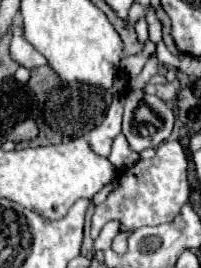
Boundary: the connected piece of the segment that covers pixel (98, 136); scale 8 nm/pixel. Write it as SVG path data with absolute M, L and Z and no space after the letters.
M113 99L105 121L85 135L85 141L89 143L95 155L101 157L109 155L113 139L121 133L121 115L123 115L123 99Z

